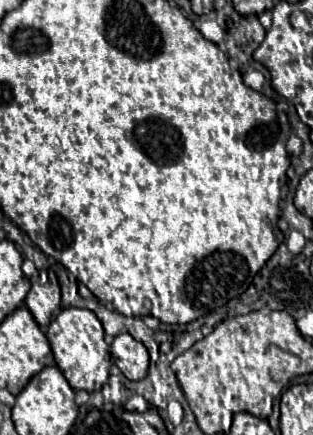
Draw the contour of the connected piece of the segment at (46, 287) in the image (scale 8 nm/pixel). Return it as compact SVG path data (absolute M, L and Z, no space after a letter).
M52 270L32 276L32 288L26 296L26 306L32 312L38 326L48 328L54 310L60 306L60 286Z

